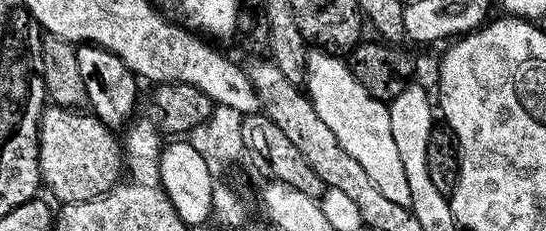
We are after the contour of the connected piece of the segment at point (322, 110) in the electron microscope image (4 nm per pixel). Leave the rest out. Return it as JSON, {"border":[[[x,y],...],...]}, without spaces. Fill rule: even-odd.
{"border":[[[316,48],[308,51],[303,86],[315,112],[319,112],[319,120],[323,120],[323,124],[335,132],[335,140],[339,140],[347,156],[359,160],[363,172],[371,176],[371,184],[383,192],[385,199],[409,207],[411,188],[407,185],[407,174],[403,172],[403,160],[399,160],[395,139],[391,137],[388,105],[375,100],[375,96],[371,96],[371,92],[367,92],[367,88],[363,88],[355,76],[351,76],[348,65],[338,55],[326,54],[324,50]]]}

